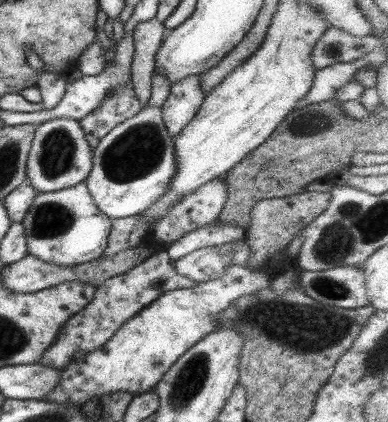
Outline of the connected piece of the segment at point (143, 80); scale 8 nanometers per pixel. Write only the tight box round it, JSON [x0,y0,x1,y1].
[129,17,168,108]

